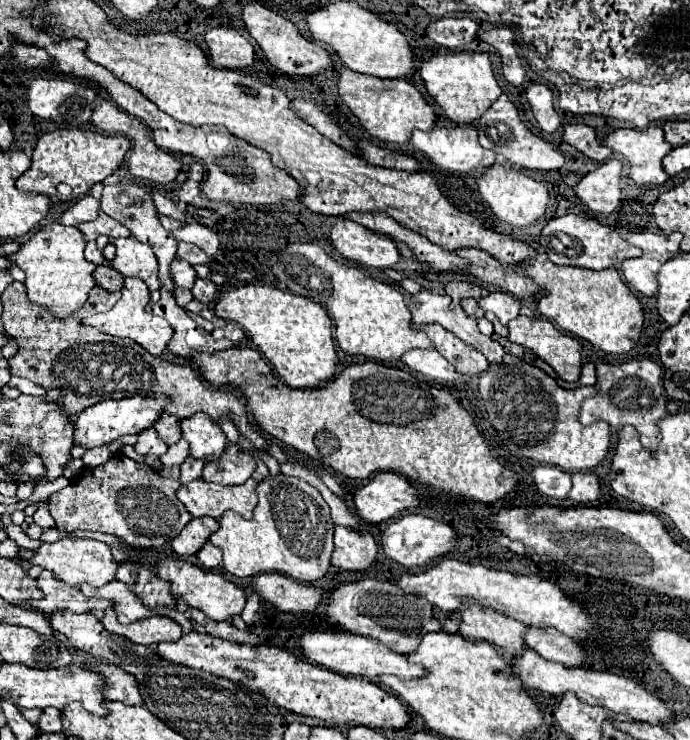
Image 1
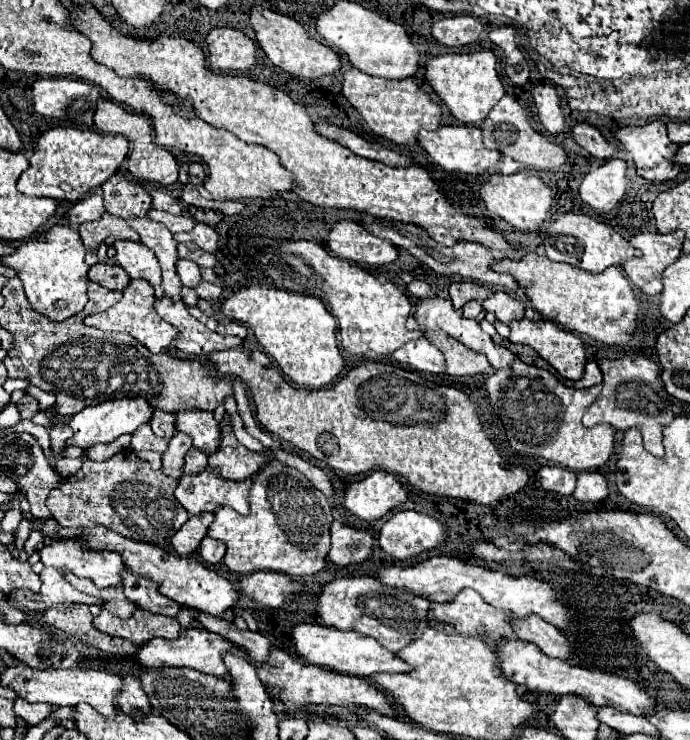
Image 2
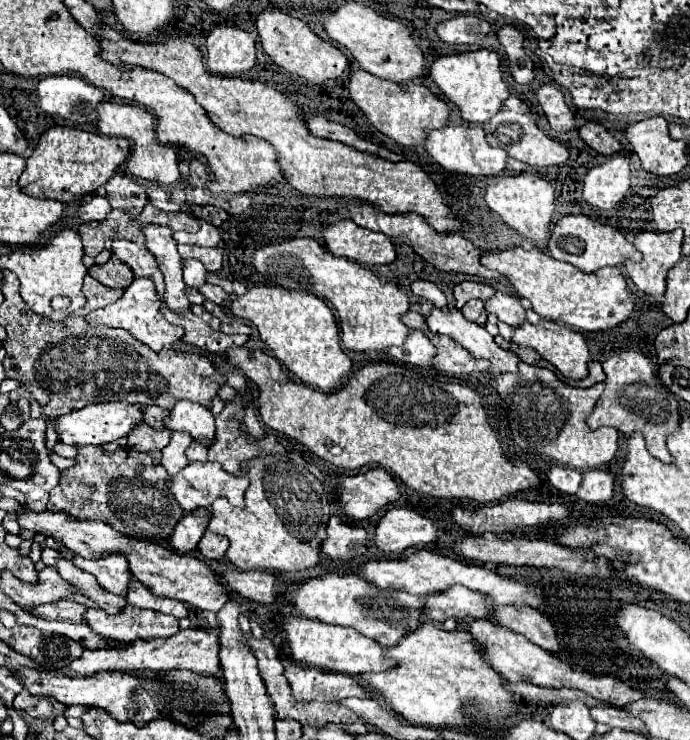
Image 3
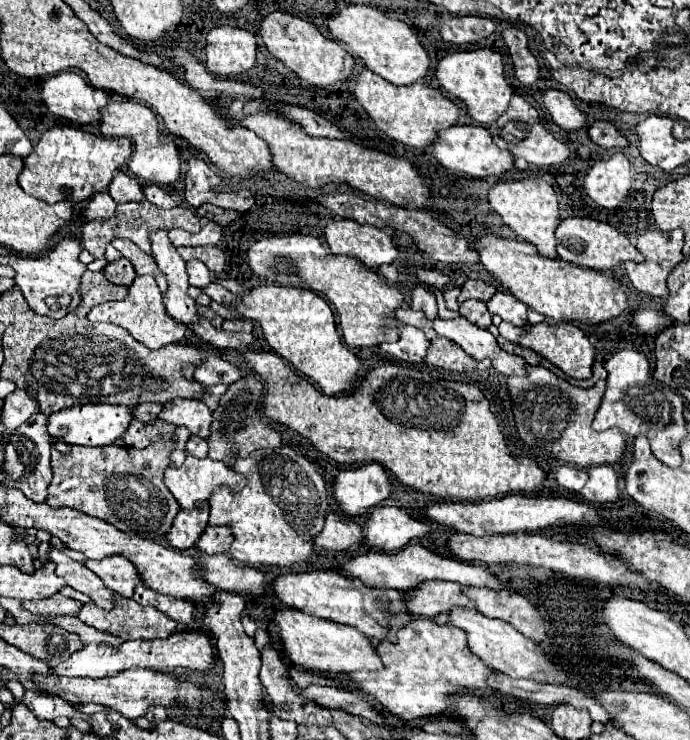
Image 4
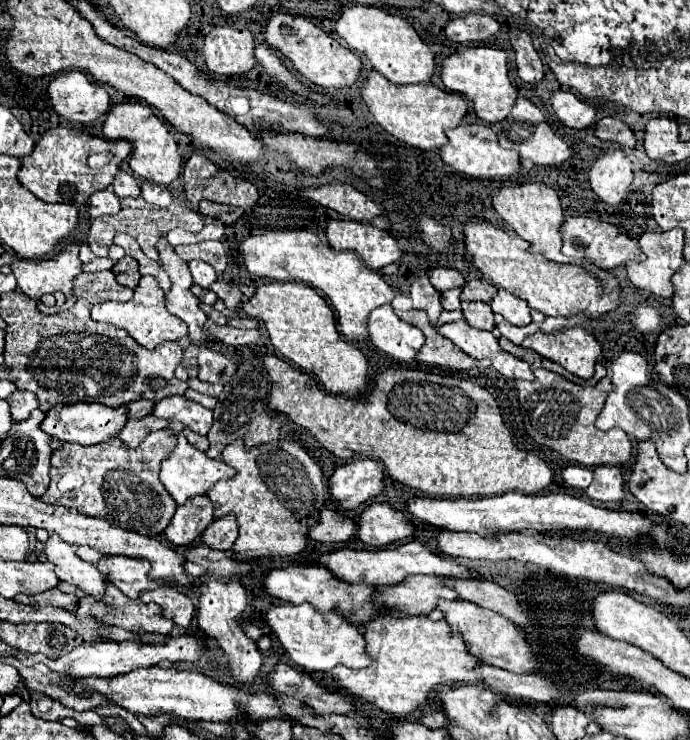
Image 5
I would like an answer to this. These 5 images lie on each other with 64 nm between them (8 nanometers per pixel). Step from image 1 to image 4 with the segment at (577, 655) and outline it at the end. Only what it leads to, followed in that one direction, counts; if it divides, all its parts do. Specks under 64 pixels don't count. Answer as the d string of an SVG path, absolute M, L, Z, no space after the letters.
M466 588L468 598L476 602L476 608L488 616L512 624L518 632L534 642L544 642L548 636L546 622L540 612L520 594L494 592L488 588Z

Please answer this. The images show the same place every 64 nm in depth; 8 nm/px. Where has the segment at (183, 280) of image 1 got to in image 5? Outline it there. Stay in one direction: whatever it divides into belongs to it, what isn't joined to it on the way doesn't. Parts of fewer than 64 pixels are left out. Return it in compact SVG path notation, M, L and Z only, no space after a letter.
M192 260L192 262L188 262L188 266L190 266L190 272L192 272L194 284L198 284L202 288L208 288L216 280L216 272L210 264L206 264L202 260Z

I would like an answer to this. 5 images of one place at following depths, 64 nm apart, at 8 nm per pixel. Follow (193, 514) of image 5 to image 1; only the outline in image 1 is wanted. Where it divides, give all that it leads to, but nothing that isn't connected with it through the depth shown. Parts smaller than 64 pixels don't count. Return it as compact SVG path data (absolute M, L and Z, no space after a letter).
M194 518L190 520L184 530L172 540L172 548L178 556L194 556L200 552L200 548L208 542L210 534L218 530L218 520L214 518Z

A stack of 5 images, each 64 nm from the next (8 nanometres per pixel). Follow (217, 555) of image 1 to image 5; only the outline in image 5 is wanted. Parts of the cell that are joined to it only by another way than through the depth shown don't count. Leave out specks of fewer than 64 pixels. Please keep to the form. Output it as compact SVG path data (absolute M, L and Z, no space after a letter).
M228 514L220 520L214 520L202 534L202 542L208 546L208 548L214 548L214 550L230 550L232 544L236 542L236 518L234 514Z

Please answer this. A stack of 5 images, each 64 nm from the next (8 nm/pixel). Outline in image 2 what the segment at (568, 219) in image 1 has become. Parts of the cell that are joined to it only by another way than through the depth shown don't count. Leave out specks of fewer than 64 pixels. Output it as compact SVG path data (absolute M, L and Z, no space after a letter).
M564 214L562 218L548 224L542 232L542 242L546 246L546 256L554 262L564 262L570 266L578 266L588 272L604 272L608 266L620 266L628 258L640 256L636 248L630 246L628 240L624 240L614 228L584 216L584 214Z

